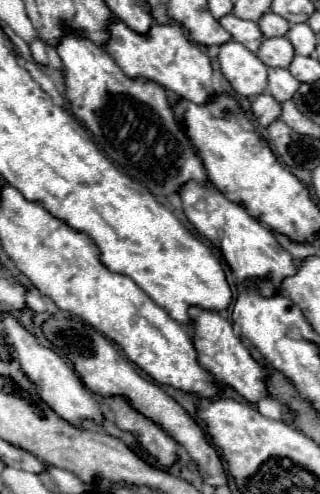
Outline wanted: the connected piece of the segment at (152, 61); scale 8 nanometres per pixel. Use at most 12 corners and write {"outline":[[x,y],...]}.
{"outline":[[122,21],[104,49],[126,77],[178,99],[216,95],[208,55],[180,25],[138,35]]}

